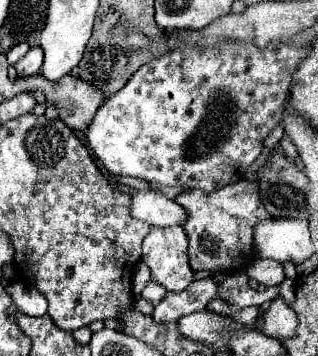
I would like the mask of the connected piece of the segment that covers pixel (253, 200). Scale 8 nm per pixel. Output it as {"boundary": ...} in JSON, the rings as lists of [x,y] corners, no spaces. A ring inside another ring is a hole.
{"boundary":[[[237,180],[233,184],[227,184],[225,188],[219,188],[217,192],[201,192],[201,190],[185,190],[177,196],[177,204],[181,204],[187,212],[189,218],[185,222],[185,232],[189,236],[189,264],[195,271],[207,271],[211,274],[219,272],[238,271],[235,268],[243,266],[245,262],[254,257],[253,251],[253,226],[261,220],[271,218],[269,212],[265,212],[265,206],[261,204],[259,198],[259,180]]]}

